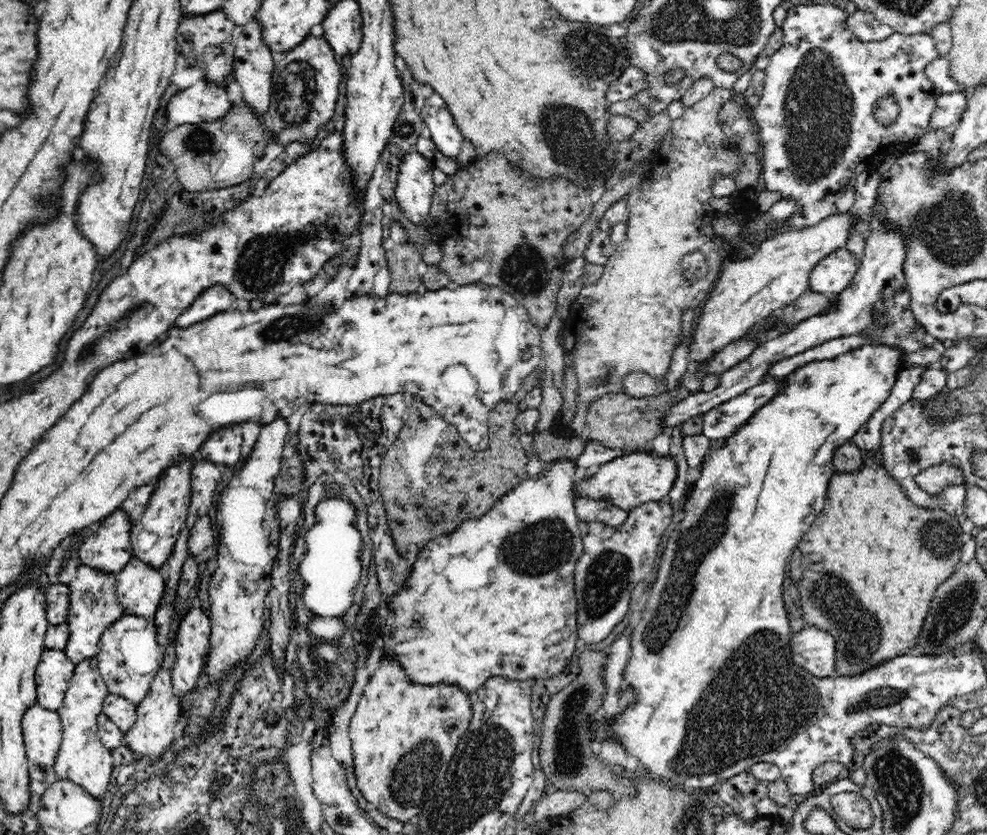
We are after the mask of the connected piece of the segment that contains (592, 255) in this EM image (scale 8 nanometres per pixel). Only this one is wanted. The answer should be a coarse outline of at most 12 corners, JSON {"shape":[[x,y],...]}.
{"shape":[[627,222],[596,230],[583,257],[604,266],[625,239]]}

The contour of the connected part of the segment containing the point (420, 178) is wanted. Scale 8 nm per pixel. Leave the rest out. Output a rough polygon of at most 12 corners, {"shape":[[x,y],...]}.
{"shape":[[418,151],[402,158],[395,197],[414,224],[426,220],[433,164]]}

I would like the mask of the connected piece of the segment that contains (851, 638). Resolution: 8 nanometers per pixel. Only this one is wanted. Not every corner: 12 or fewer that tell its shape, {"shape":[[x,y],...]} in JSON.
{"shape":[[866,453],[799,545],[834,676],[911,649],[958,519]]}

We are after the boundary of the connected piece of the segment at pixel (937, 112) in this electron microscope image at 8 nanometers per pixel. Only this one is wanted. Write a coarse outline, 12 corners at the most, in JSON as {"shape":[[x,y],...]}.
{"shape":[[939,95],[930,128],[950,130],[966,112],[968,95]]}

